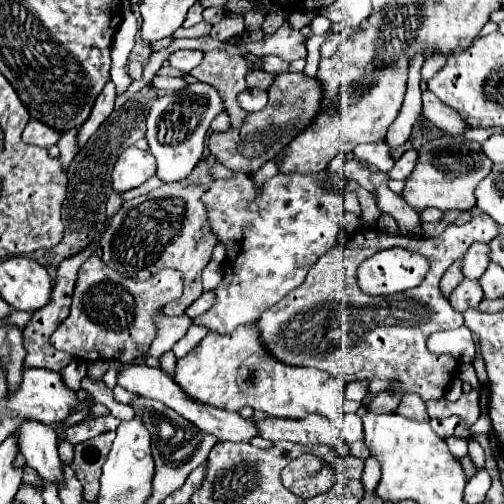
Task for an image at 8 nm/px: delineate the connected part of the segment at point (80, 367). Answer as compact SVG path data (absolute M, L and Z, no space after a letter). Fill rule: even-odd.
M74 359L61 371L61 377L68 388L79 390L81 381L87 375L88 363L81 359Z

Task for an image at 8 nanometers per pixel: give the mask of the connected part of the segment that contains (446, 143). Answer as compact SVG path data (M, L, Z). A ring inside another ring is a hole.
M444 134L440 138L426 142L424 146L420 146L418 164L406 180L404 200L410 206L418 206L418 208L434 206L442 212L470 210L472 206L476 206L476 196L474 196L476 184L480 184L480 180L484 180L484 176L488 176L492 166L494 164L484 156L478 142L464 142L458 146L456 136Z

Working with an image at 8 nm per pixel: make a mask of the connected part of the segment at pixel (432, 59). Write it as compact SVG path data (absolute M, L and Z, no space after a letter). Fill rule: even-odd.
M434 52L432 56L426 56L426 64L422 68L422 80L428 80L436 72L440 72L440 68L444 68L444 64L446 64L446 58L448 58L448 54L442 54L442 52Z

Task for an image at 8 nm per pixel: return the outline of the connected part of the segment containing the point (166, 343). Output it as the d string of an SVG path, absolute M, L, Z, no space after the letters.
M162 312L156 316L156 324L158 324L158 336L152 342L150 352L146 353L144 358L137 358L133 364L142 364L148 356L160 358L162 354L170 352L172 346L186 334L186 330L192 326L192 318L190 316L164 316Z

